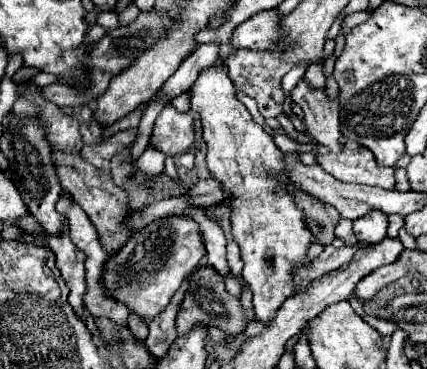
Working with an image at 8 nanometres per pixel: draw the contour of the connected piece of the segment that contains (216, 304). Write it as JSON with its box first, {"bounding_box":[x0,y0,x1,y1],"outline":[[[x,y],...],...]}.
{"bounding_box":[177,265,247,337],"outline":[[[201,265],[189,279],[189,289],[185,291],[185,297],[183,297],[183,303],[181,303],[181,309],[177,313],[177,331],[179,335],[187,333],[189,327],[197,321],[205,321],[207,325],[215,325],[219,329],[223,329],[227,333],[227,337],[235,337],[237,333],[241,333],[247,325],[245,317],[243,317],[243,307],[241,307],[241,301],[231,297],[227,291],[225,291],[225,285],[223,285],[223,277],[215,271],[213,265]]]}

